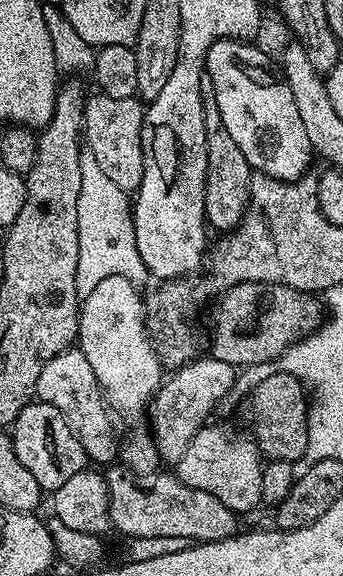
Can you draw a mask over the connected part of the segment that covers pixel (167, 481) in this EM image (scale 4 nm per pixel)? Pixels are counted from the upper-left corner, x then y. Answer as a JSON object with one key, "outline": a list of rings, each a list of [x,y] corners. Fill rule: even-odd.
{"outline":[[[115,464],[106,471],[111,525],[127,534],[128,539],[141,536],[181,536],[188,543],[216,542],[240,533],[240,515],[221,499],[198,488],[187,487],[174,473],[131,473]]]}

